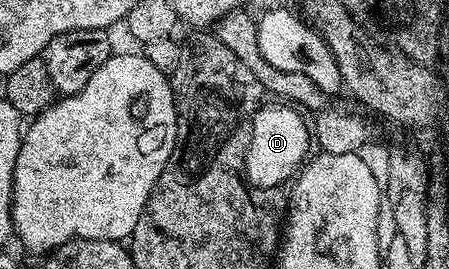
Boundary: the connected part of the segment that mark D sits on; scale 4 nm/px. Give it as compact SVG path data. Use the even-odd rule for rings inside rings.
M285 102L262 103L253 116L251 146L245 158L246 181L255 189L282 187L306 163L311 148L311 128L296 107Z

